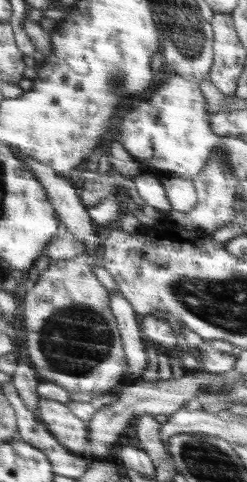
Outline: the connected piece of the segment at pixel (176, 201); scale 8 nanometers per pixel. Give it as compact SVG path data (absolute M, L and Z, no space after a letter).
M149 175L160 179L173 213L190 211L197 204L198 196L191 177Z

